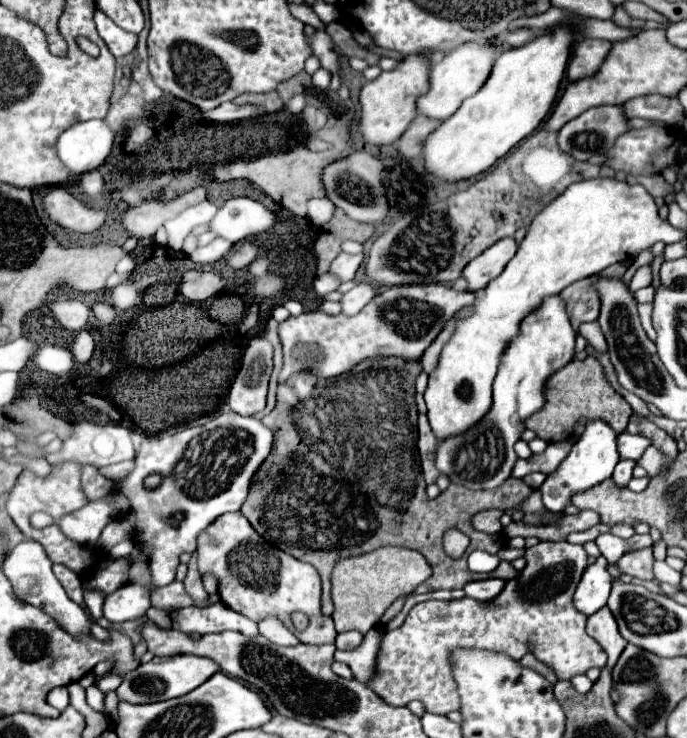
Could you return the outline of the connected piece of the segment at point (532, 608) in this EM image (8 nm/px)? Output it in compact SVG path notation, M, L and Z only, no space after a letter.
M540 542L526 550L528 560L526 568L518 578L508 580L502 596L492 602L478 602L474 598L450 600L450 602L422 602L414 606L406 618L406 624L398 630L390 630L382 638L382 646L378 652L378 674L368 684L378 696L382 696L388 704L406 706L410 700L420 700L424 708L432 714L448 714L460 708L458 690L454 680L450 678L450 662L448 656L454 648L482 648L482 650L498 650L508 652L510 658L520 660L524 654L532 652L540 662L552 666L560 680L570 680L576 674L586 674L590 668L604 668L606 652L602 646L590 638L584 630L586 616L582 616L574 604L572 594L578 586L584 568L588 566L588 554L580 544L570 542Z

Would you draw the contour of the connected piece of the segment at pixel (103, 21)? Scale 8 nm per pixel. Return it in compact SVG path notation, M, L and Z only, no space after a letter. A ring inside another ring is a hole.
M96 10L94 20L96 20L96 26L98 26L100 38L108 44L110 52L114 54L114 58L122 58L122 56L130 54L130 52L136 48L136 44L138 44L138 34L132 34L132 32L122 30L122 28L116 26L114 22L110 22L100 10Z

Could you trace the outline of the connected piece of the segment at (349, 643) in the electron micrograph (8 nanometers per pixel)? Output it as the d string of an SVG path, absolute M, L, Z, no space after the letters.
M342 632L342 634L338 634L338 638L336 638L336 648L338 650L354 650L354 648L358 648L360 644L362 644L362 634L360 632Z

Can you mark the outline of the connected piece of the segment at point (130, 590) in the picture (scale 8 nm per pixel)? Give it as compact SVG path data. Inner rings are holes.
M126 584L124 588L118 588L116 592L108 594L104 602L104 618L108 618L110 622L138 620L146 614L148 608L150 608L148 590L136 584Z

